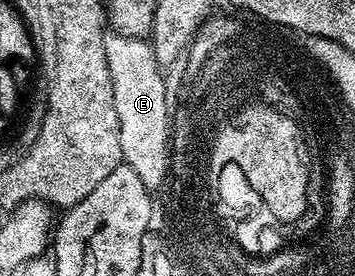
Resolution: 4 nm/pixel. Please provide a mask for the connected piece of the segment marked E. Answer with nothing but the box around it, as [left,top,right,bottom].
[105,32,170,191]

